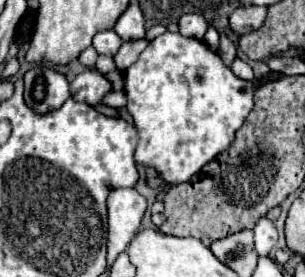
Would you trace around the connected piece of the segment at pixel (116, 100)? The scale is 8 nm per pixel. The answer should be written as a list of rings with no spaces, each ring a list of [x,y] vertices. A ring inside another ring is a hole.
[[[109,91],[109,93],[103,97],[101,103],[105,103],[105,105],[117,109],[117,107],[123,107],[123,105],[127,103],[127,97],[125,97],[123,91]]]

